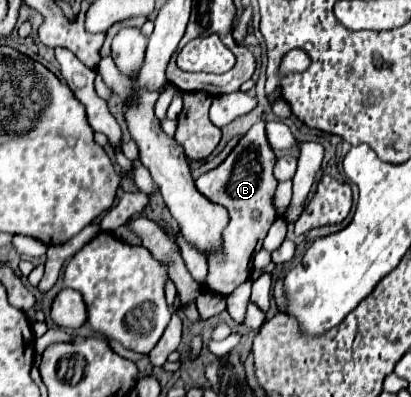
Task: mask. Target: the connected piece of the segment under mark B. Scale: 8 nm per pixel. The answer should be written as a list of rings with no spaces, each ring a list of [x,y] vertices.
[[[259,121],[249,129],[249,133],[217,169],[201,175],[195,181],[201,195],[205,195],[211,203],[223,205],[229,211],[229,225],[221,233],[221,255],[207,257],[209,273],[203,289],[219,295],[229,295],[241,283],[245,283],[253,271],[253,255],[259,251],[271,223],[277,219],[273,207],[273,193],[277,187],[277,179],[273,179],[275,161],[277,157],[265,139],[265,121]]]

